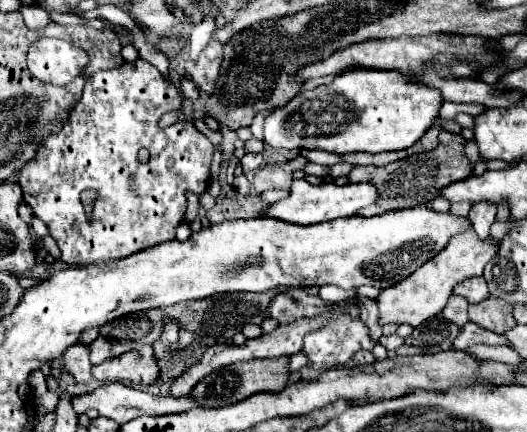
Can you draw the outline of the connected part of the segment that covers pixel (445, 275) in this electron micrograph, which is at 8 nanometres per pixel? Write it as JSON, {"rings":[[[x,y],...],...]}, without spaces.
{"rings":[[[467,230],[461,234],[455,234],[449,240],[449,246],[441,250],[441,254],[435,254],[421,270],[415,270],[405,282],[399,282],[397,286],[391,286],[389,290],[383,290],[377,298],[377,306],[381,312],[381,324],[411,324],[419,326],[425,320],[441,314],[445,308],[451,290],[455,284],[461,284],[465,278],[483,276],[485,264],[495,258],[499,252],[499,244],[489,236],[487,240],[481,240],[475,230]]]}

